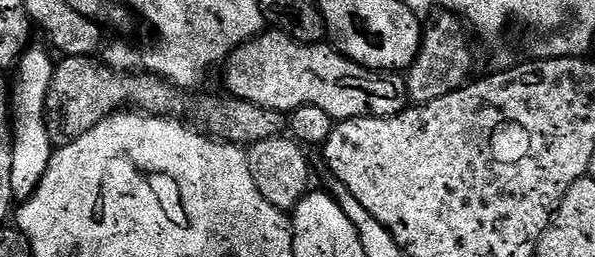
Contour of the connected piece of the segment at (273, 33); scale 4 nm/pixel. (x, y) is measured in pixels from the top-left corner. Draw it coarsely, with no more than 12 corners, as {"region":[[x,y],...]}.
{"region":[[266,29],[229,53],[225,86],[259,108],[335,120],[409,109],[397,72]]}

